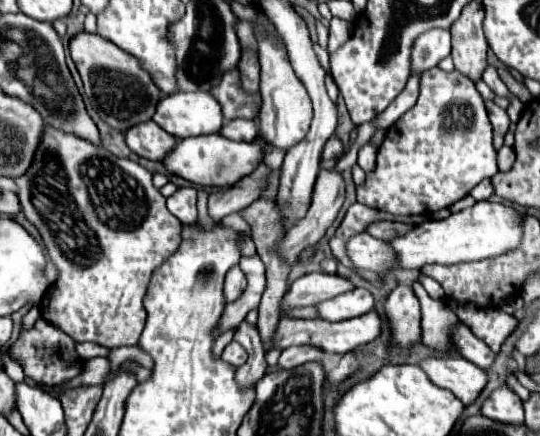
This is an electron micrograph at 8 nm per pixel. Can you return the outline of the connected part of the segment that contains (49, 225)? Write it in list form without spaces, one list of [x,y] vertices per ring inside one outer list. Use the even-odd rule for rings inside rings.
[[[46,128],[44,136],[42,136],[42,144],[40,144],[36,156],[34,156],[34,162],[32,162],[30,170],[24,176],[16,178],[16,184],[20,188],[18,198],[20,198],[20,204],[22,204],[22,212],[36,226],[36,230],[40,232],[40,236],[44,240],[44,246],[46,246],[46,252],[48,252],[50,260],[54,262],[54,266],[58,268],[56,282],[48,288],[48,292],[42,298],[42,306],[40,306],[42,318],[52,322],[54,326],[58,326],[62,332],[72,336],[76,342],[96,342],[96,344],[106,346],[106,348],[136,346],[138,340],[140,340],[140,332],[144,330],[144,322],[146,322],[146,310],[144,310],[142,298],[146,294],[150,276],[172,252],[176,252],[176,248],[180,246],[180,230],[182,230],[182,222],[168,212],[166,198],[160,194],[158,188],[152,186],[152,174],[146,168],[142,168],[140,164],[132,162],[132,160],[116,158],[106,148],[92,146],[90,142],[86,142],[86,140],[82,140],[78,136],[64,134],[64,132],[56,130],[56,128]]]

